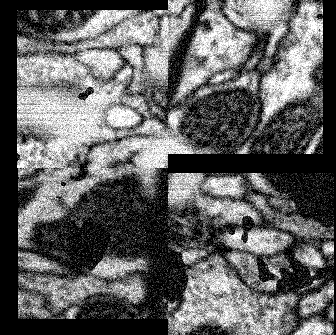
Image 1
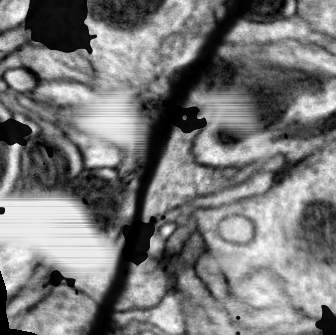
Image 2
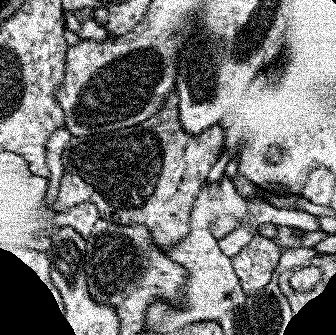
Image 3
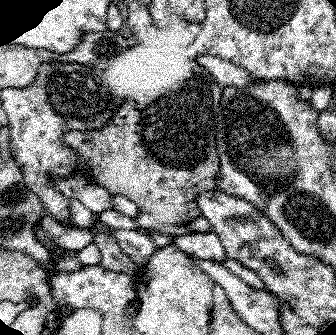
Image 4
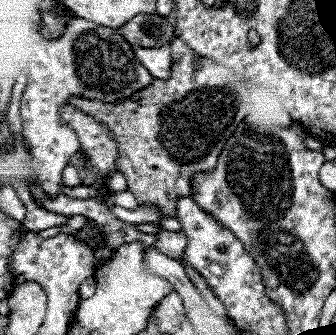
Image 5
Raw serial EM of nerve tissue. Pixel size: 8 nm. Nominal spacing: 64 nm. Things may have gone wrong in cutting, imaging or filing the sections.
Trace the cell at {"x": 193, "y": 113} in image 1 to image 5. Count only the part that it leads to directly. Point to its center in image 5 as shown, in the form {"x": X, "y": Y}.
{"x": 91, "y": 61}

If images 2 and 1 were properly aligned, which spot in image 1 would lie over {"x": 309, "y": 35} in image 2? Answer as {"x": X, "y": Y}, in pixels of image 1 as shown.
{"x": 53, "y": 288}

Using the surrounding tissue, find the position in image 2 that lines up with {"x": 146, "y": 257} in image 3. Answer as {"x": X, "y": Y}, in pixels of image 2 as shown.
{"x": 108, "y": 228}

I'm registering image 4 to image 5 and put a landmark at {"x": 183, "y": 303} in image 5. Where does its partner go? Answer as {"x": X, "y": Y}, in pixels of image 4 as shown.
{"x": 230, "y": 296}

